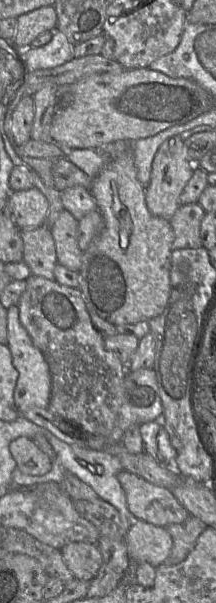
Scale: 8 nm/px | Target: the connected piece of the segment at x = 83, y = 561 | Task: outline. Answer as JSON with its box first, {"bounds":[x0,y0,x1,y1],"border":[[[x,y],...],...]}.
{"bounds":[60,542,102,580],"border":[[[71,542],[63,546],[60,551],[75,579],[92,580],[102,565],[102,554],[95,543]]]}

